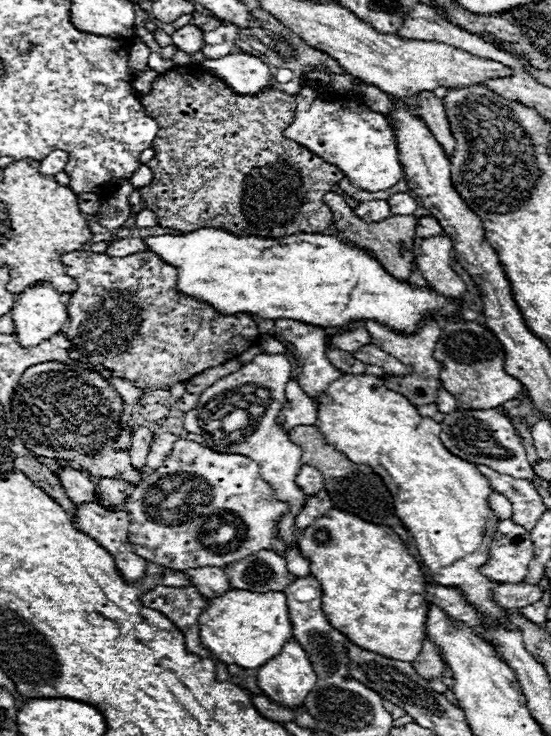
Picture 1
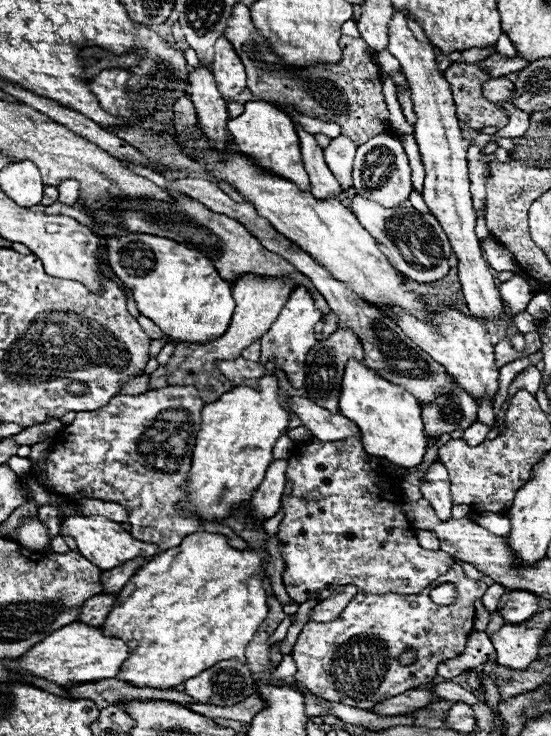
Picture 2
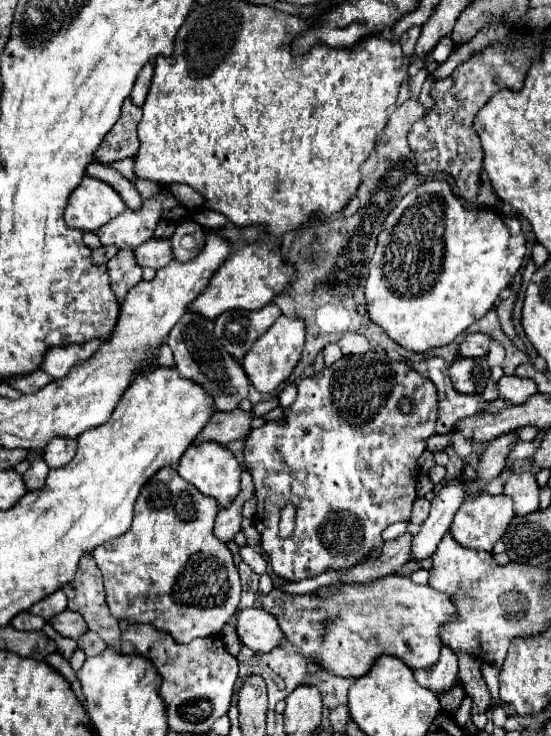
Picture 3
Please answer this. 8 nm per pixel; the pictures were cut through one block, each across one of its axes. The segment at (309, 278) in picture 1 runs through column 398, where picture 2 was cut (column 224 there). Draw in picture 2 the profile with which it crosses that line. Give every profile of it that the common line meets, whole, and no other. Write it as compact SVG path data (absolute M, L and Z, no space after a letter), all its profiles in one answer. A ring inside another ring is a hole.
M58 201L46 207L44 213L70 216L106 239L110 268L132 290L140 314L160 326L166 336L180 342L208 344L226 332L234 308L232 288L218 276L212 262L200 252L152 234L106 237L84 212Z

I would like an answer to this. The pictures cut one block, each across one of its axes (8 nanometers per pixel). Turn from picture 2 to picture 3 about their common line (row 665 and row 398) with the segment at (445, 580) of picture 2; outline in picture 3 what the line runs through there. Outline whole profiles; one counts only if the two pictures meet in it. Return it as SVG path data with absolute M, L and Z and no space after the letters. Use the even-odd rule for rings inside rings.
M368 350L364 354L348 354L348 356L342 356L338 362L334 362L332 366L326 366L322 372L300 380L298 382L298 396L296 396L294 404L286 408L284 422L270 420L262 428L252 430L252 434L246 440L248 444L244 448L244 462L246 462L246 468L250 470L252 478L254 478L256 498L258 498L258 512L254 516L254 526L260 534L262 548L270 556L272 572L286 578L286 580L304 580L304 578L312 578L316 574L322 574L326 570L340 570L340 568L346 568L346 566L354 566L358 562L358 558L362 558L364 554L370 554L374 548L378 548L382 544L380 534L382 534L384 528L388 528L394 522L410 518L412 502L416 500L418 458L426 450L428 438L436 434L436 422L438 422L438 392L436 392L436 386L428 378L424 378L420 372L416 372L410 362L404 362L404 360L392 360L390 362L390 360L386 360L384 352ZM404 396L408 396L414 404L414 410L408 416L398 412L398 408L396 408L398 400L404 398ZM286 504L294 504L294 508L296 508L296 528L294 528L292 536L280 538L280 534L278 534L280 510Z

